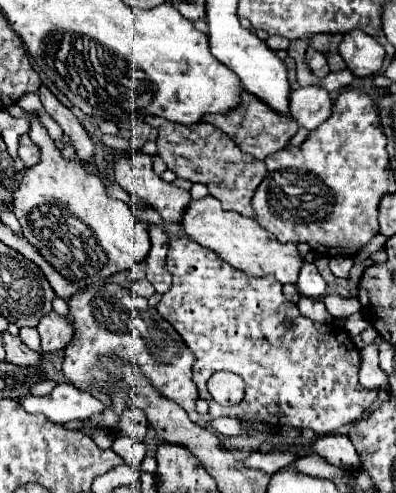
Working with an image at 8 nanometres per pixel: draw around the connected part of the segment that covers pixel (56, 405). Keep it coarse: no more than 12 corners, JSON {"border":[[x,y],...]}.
{"border":[[70,383],[22,399],[26,413],[54,423],[84,421],[102,401]]}

